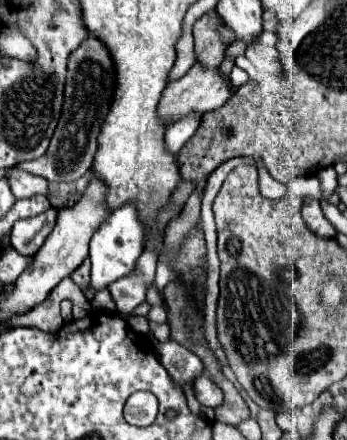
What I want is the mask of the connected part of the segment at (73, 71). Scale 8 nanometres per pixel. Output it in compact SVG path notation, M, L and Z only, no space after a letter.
M90 37L88 41L84 41L82 47L78 47L68 59L64 111L52 135L50 147L46 155L34 161L20 163L20 169L46 177L50 181L72 181L88 173L98 149L98 135L114 99L114 75L116 67L108 47L98 37Z

